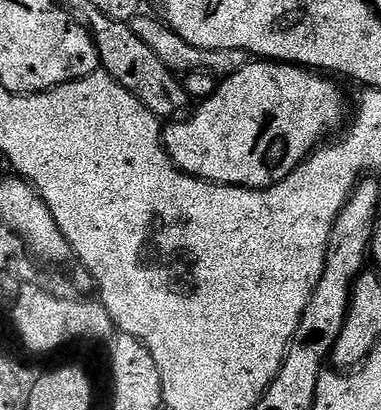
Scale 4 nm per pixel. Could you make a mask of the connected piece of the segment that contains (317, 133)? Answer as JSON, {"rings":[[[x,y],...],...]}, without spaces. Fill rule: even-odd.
{"rings":[[[267,59],[249,60],[248,65],[236,74],[223,78],[217,84],[214,95],[199,102],[196,110],[191,110],[193,113],[189,121],[177,120],[169,124],[172,125],[169,129],[167,126],[163,130],[164,147],[176,168],[191,177],[213,181],[216,185],[268,189],[271,185],[282,183],[286,175],[293,173],[316,152],[321,142],[331,138],[345,124],[344,93],[332,81],[335,80],[307,67]]]}

